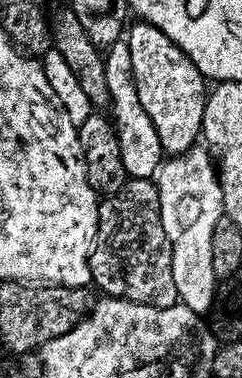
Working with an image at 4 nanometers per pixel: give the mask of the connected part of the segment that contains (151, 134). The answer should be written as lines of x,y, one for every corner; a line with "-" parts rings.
118,41
104,52
105,72
107,73
107,93
112,122
117,129
117,140
123,157
123,169
130,179
153,179
157,168
163,162
163,152
159,133
147,117
147,109
139,102
139,93
135,93
135,73
131,69
131,49
128,42

